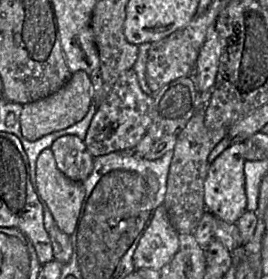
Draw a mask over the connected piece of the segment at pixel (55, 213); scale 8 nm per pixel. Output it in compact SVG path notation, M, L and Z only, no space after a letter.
M50 149L43 150L37 158L35 182L38 196L44 207L50 211L57 227L68 236L71 235L76 228L85 197L85 190L82 183L70 180L57 168Z

